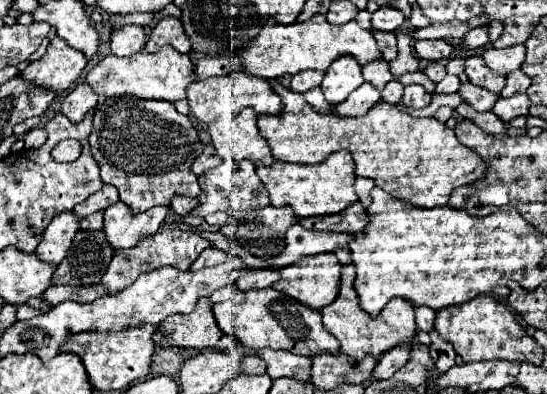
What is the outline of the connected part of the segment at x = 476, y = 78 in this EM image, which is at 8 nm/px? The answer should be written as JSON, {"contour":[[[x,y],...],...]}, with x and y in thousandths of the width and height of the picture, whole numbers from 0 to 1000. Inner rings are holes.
{"contour":[[[856,142],[848,147],[848,183],[856,193],[856,203],[870,218],[888,223],[892,234],[914,239],[914,228],[925,213],[925,198],[914,188],[903,188],[881,152],[881,142]]]}

